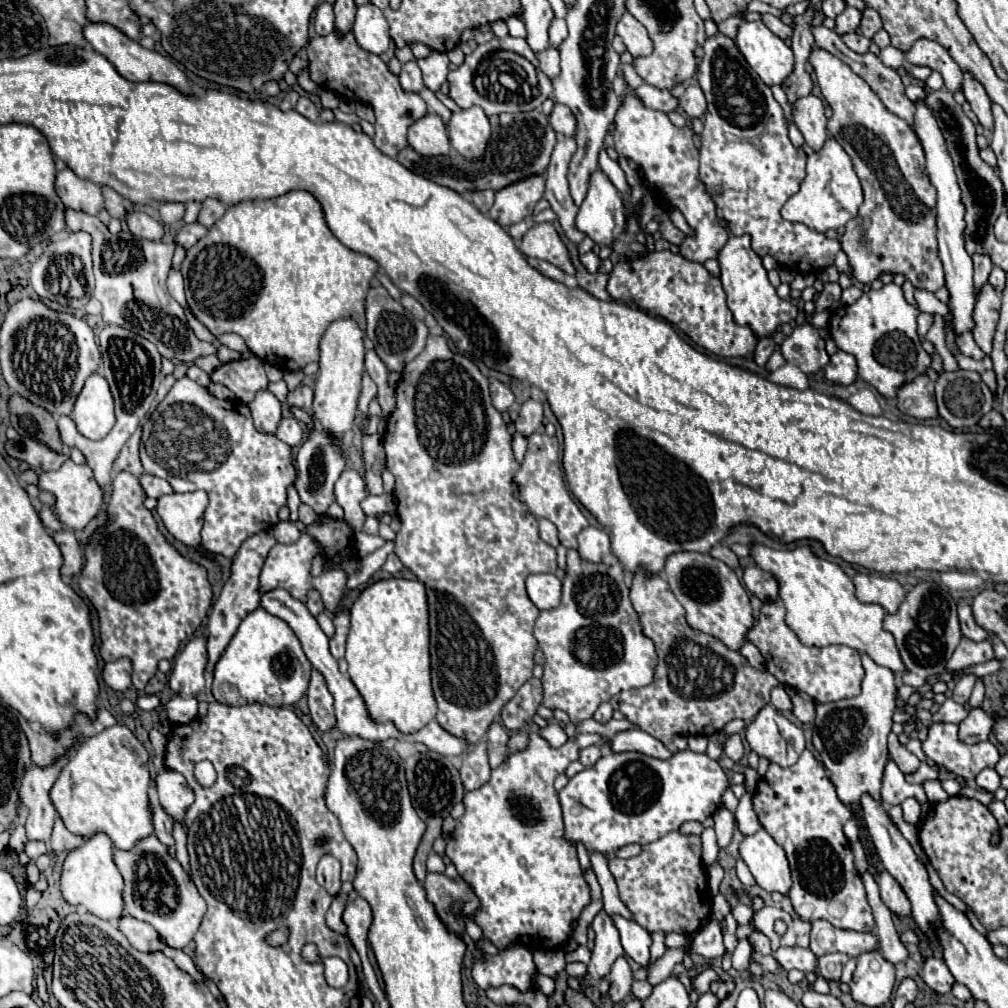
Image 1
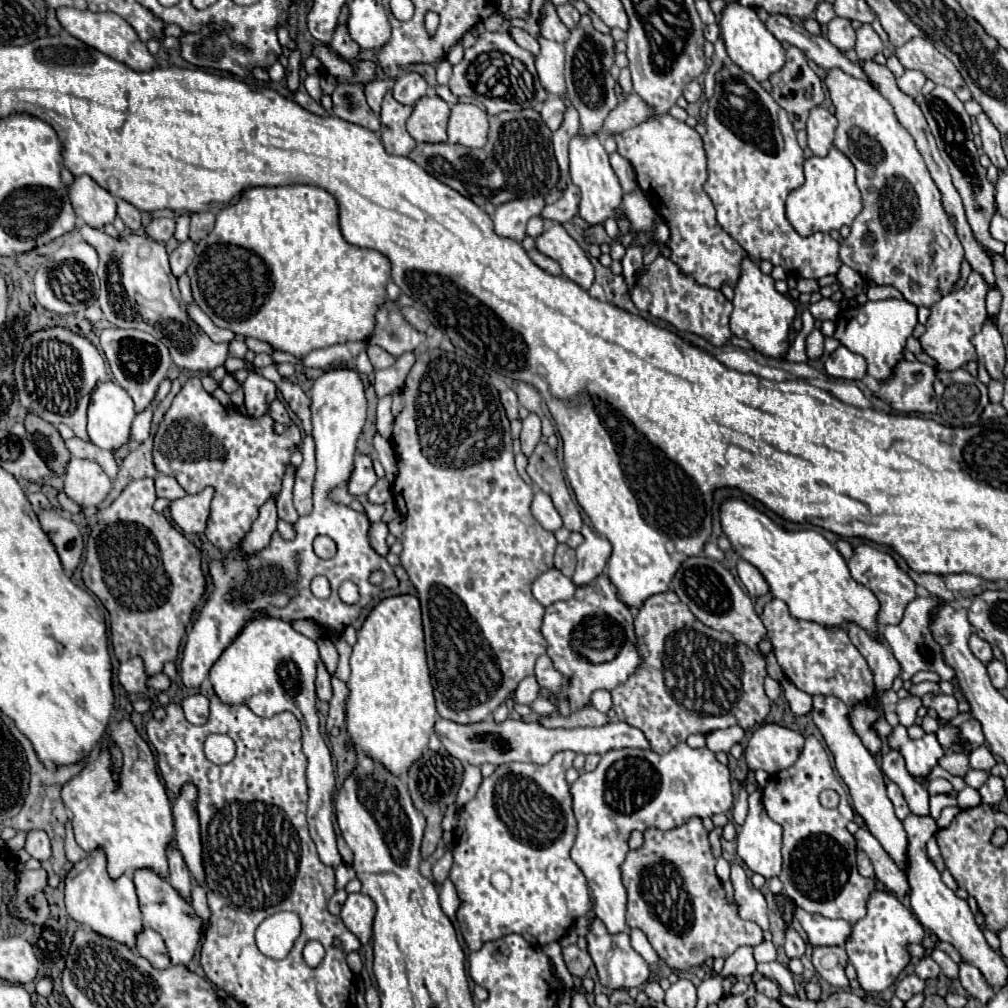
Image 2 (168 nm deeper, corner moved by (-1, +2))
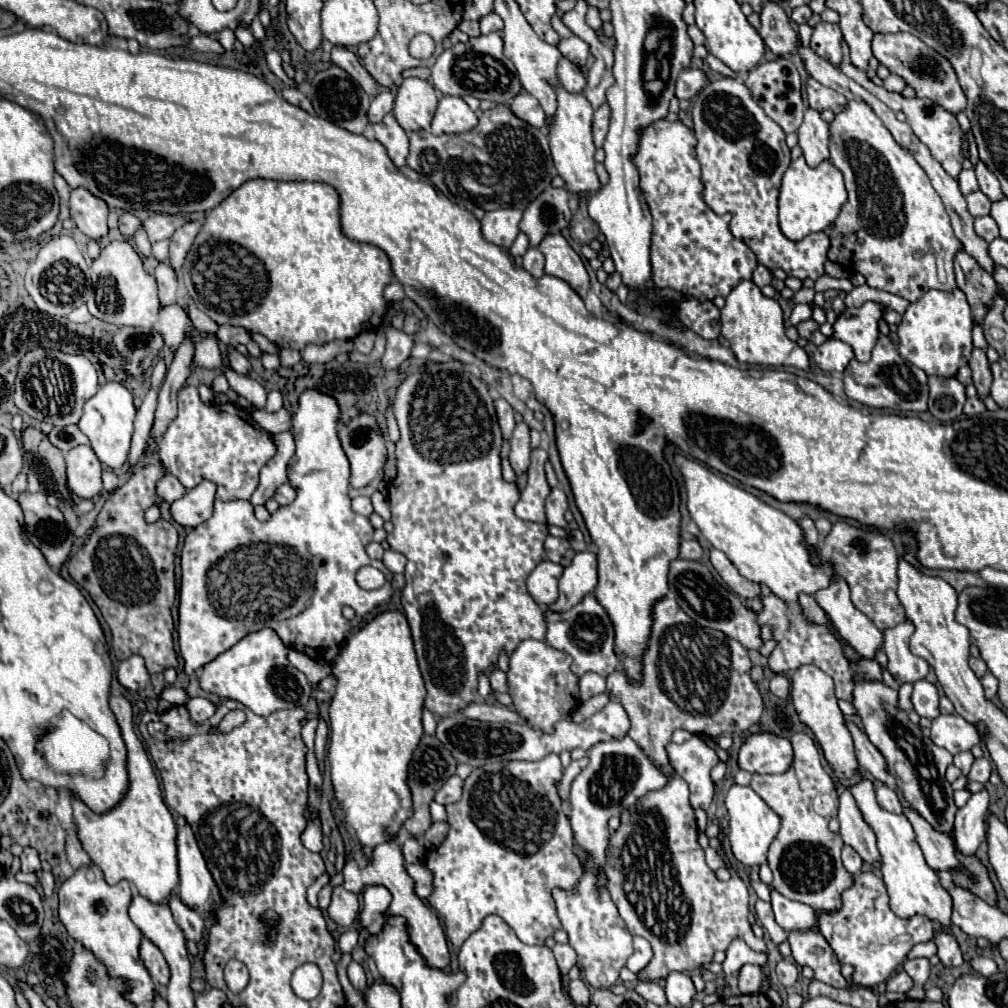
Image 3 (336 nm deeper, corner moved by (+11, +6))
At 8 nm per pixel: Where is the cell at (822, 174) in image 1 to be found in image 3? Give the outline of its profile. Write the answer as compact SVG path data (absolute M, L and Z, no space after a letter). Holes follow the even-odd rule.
M800 156L790 164L782 178L780 196L778 196L778 210L780 210L780 228L784 236L790 240L802 240L812 232L822 232L834 222L840 214L840 208L846 204L846 188L842 172L830 162L824 160L816 168L810 168L806 160Z

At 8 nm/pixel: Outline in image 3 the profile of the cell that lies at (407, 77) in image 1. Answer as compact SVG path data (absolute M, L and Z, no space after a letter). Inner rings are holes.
M392 86L390 90L380 92L380 94L372 100L372 104L370 104L370 110L368 110L370 122L380 122L388 112L392 112L392 108L394 108L394 98L396 98L396 86Z

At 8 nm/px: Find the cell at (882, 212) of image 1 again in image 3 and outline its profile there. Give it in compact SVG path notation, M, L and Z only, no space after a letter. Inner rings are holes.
M848 100L846 108L834 114L830 122L830 162L844 174L848 202L836 218L836 228L824 230L830 238L828 260L840 264L846 272L860 272L868 286L886 290L908 302L918 302L928 290L954 290L952 260L962 246L952 232L944 204L914 156L892 138L866 102Z

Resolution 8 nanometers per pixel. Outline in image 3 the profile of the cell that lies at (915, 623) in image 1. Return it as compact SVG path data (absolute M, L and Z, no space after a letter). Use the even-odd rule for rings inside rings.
M904 620L896 628L884 630L884 652L888 656L888 672L898 684L922 680L930 670L928 662L914 656L908 648L912 630L914 626L910 620Z

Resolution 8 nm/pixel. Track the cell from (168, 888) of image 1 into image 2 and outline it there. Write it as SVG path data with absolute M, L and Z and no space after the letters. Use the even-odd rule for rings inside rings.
M146 868L136 870L132 880L134 880L136 892L138 892L144 926L156 930L164 938L164 944L172 958L172 964L188 966L194 958L194 952L196 952L196 946L198 946L198 940L202 934L202 920L196 916L194 908L180 898L180 894L170 886L170 882L162 880L152 870L146 870Z

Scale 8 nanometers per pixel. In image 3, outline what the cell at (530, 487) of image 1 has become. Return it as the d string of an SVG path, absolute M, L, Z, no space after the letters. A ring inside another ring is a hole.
M552 488L548 498L546 498L546 520L548 520L548 524L566 528L566 520L564 520L566 510L568 510L568 500L566 500L564 490Z

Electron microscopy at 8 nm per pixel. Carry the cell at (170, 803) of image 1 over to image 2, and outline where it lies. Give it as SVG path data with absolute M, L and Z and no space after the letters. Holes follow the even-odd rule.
M186 784L180 796L174 800L174 826L176 826L176 846L200 886L204 886L204 864L202 864L202 842L200 824L196 814L196 788Z

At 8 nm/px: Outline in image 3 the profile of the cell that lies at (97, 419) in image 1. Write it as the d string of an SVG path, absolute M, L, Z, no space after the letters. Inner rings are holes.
M106 382L84 404L84 412L78 422L78 428L88 436L90 446L96 452L98 460L112 470L120 468L128 458L130 438L134 430L134 414L136 414L136 408L132 402L132 394L118 382Z

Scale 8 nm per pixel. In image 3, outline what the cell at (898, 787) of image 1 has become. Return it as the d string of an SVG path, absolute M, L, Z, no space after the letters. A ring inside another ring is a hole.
M880 786L880 788L876 788L876 800L878 800L880 808L884 808L884 810L888 810L888 812L894 812L894 814L902 814L900 800L898 800L896 792L890 790L888 786Z

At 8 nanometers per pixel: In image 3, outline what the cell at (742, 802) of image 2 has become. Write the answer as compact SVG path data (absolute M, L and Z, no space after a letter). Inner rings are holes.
M758 732L750 734L738 752L738 766L752 774L780 774L792 764L792 746L788 738Z

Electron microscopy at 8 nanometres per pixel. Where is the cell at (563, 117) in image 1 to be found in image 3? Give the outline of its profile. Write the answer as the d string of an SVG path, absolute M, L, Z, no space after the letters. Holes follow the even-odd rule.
M522 92L522 94L518 94L514 100L512 100L512 112L518 116L518 118L522 118L522 120L526 120L528 124L532 124L532 126L536 126L536 128L542 128L544 124L546 124L546 116L544 116L544 110L542 110L542 106L536 102L536 98L532 96L532 94L528 94L528 92Z

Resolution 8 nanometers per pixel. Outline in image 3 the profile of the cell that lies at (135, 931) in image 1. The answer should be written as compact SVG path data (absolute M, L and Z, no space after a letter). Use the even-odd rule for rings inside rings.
M142 938L142 944L140 944L140 960L144 962L146 970L150 972L150 978L154 980L154 984L166 986L166 982L170 978L168 964L166 964L164 956L160 954L160 950L156 950L156 946L152 942L148 942L148 938Z

